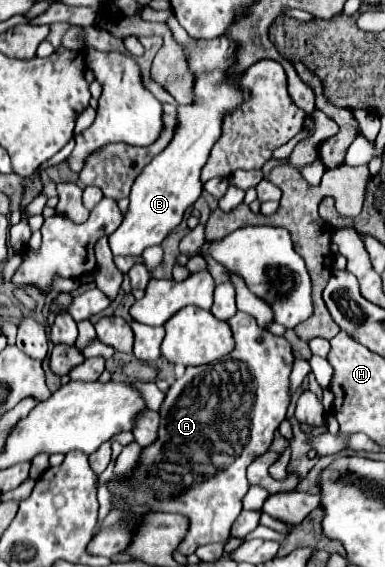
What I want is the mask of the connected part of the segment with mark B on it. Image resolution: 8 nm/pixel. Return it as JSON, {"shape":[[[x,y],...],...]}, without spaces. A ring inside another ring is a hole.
{"shape":[[[170,17],[166,21],[176,37],[176,41],[180,45],[186,47],[186,51],[190,53],[190,69],[194,71],[196,75],[196,85],[194,85],[194,97],[196,97],[196,103],[190,105],[190,107],[178,107],[178,129],[176,129],[176,135],[174,139],[170,141],[170,145],[160,153],[156,155],[146,167],[144,171],[136,177],[134,185],[132,185],[132,191],[130,191],[130,205],[128,205],[128,211],[124,215],[124,221],[122,225],[108,237],[108,243],[110,243],[110,249],[114,255],[142,255],[146,247],[152,247],[152,245],[160,245],[164,241],[164,237],[176,227],[180,225],[184,213],[188,207],[192,207],[196,203],[196,199],[200,197],[202,193],[202,181],[200,181],[200,169],[204,167],[208,155],[210,155],[210,149],[214,145],[214,141],[218,141],[220,137],[220,123],[222,123],[222,117],[236,109],[242,101],[246,101],[246,91],[242,91],[238,85],[234,85],[234,77],[238,75],[230,75],[230,77],[224,77],[224,73],[228,71],[230,65],[234,65],[236,61],[236,45],[234,41],[230,41],[228,37],[214,37],[210,41],[204,41],[204,39],[194,39],[190,37],[182,27],[180,23],[176,21],[176,17]]]}

